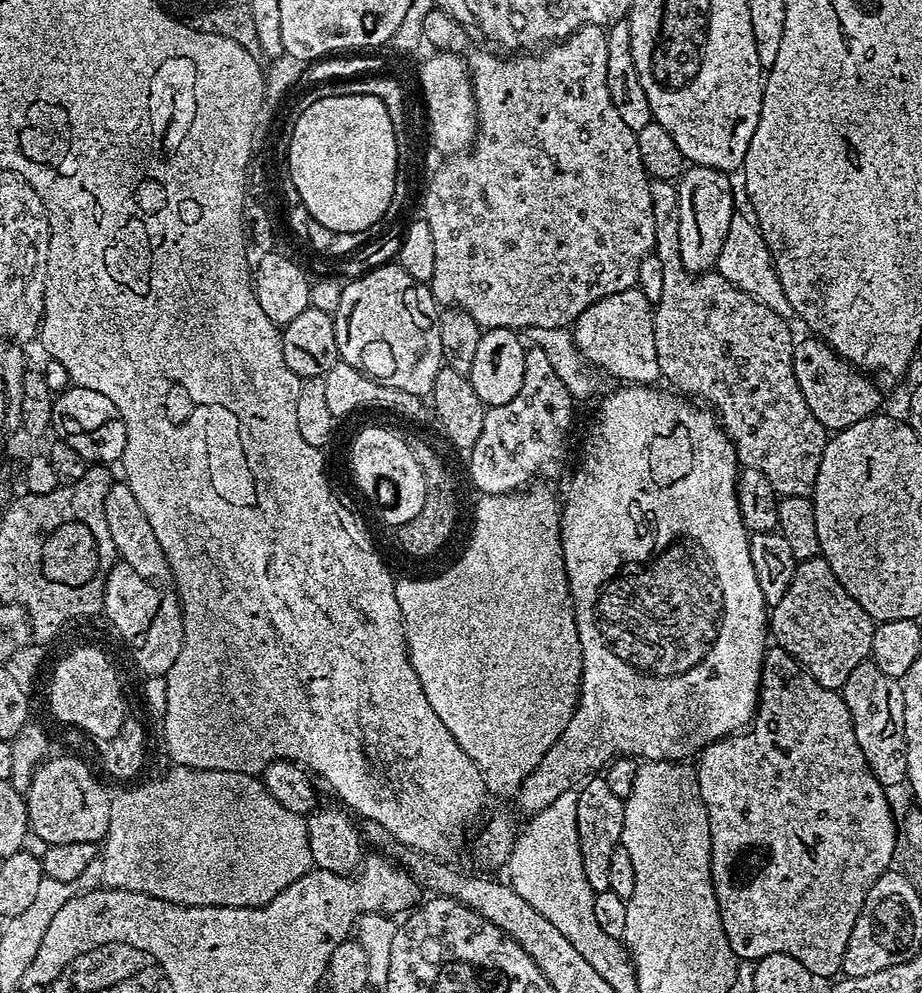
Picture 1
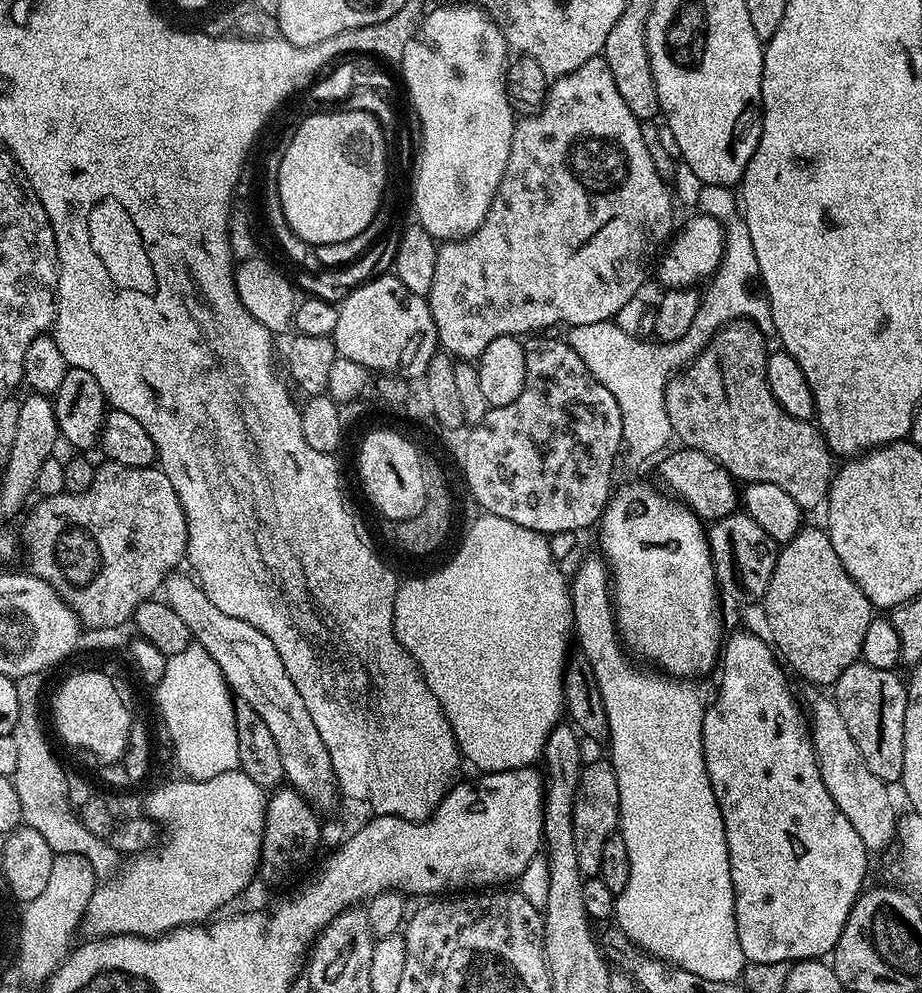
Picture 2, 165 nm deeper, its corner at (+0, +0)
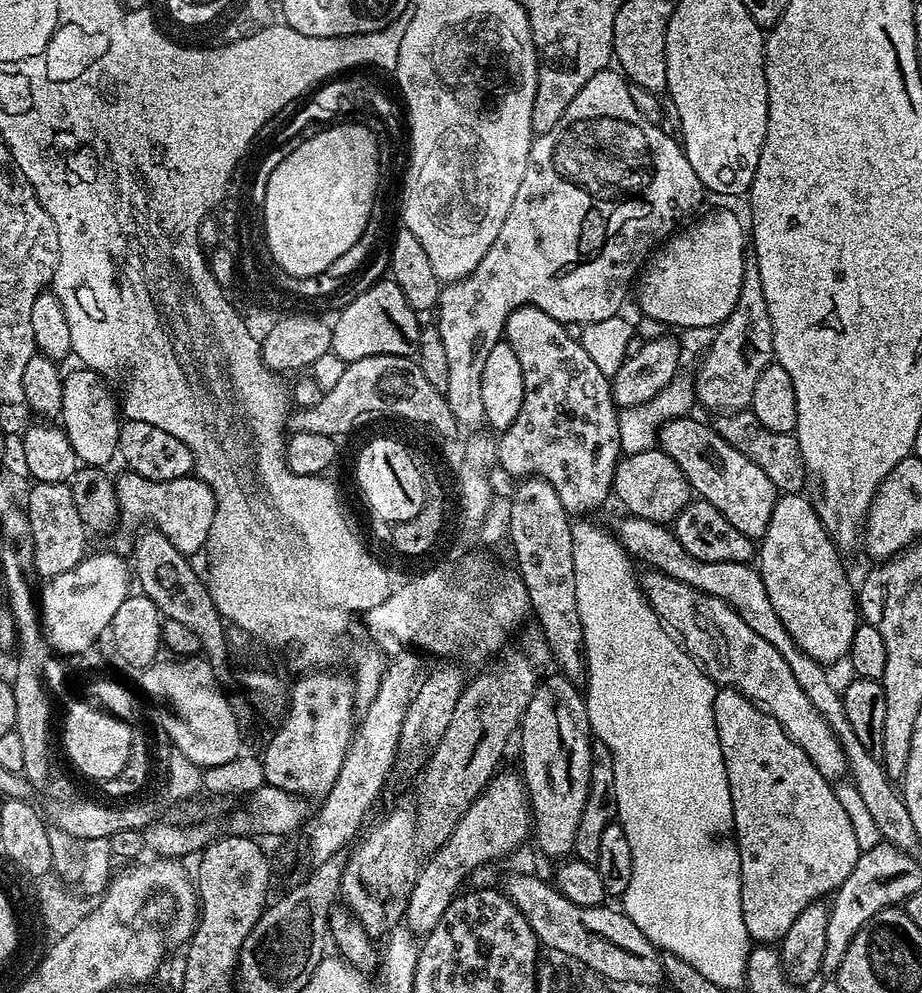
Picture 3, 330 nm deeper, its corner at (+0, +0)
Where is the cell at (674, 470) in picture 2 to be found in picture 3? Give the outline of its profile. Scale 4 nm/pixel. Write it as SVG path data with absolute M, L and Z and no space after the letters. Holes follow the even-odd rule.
M659 447L642 450L638 454L621 455L612 478L615 499L620 499L624 512L629 516L649 519L650 522L671 525L676 515L693 499L694 493L686 474L678 470L678 464L660 451Z

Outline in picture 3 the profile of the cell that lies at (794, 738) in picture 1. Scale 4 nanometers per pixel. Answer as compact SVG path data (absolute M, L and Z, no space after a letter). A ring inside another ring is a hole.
M720 688L714 698L714 718L718 738L722 746L722 758L726 766L726 778L730 782L730 798L734 810L734 826L736 827L736 845L740 847L740 893L742 894L742 918L746 922L746 930L753 941L768 946L773 942L780 942L798 914L802 913L811 904L823 901L829 894L835 893L836 889L846 882L850 870L854 870L854 862L858 862L861 848L854 836L854 829L850 824L850 818L842 808L838 798L835 797L835 787L824 777L818 774L816 767L806 758L802 749L794 743L782 730L782 726L774 717L759 708L752 700L747 700L743 692L733 688Z

